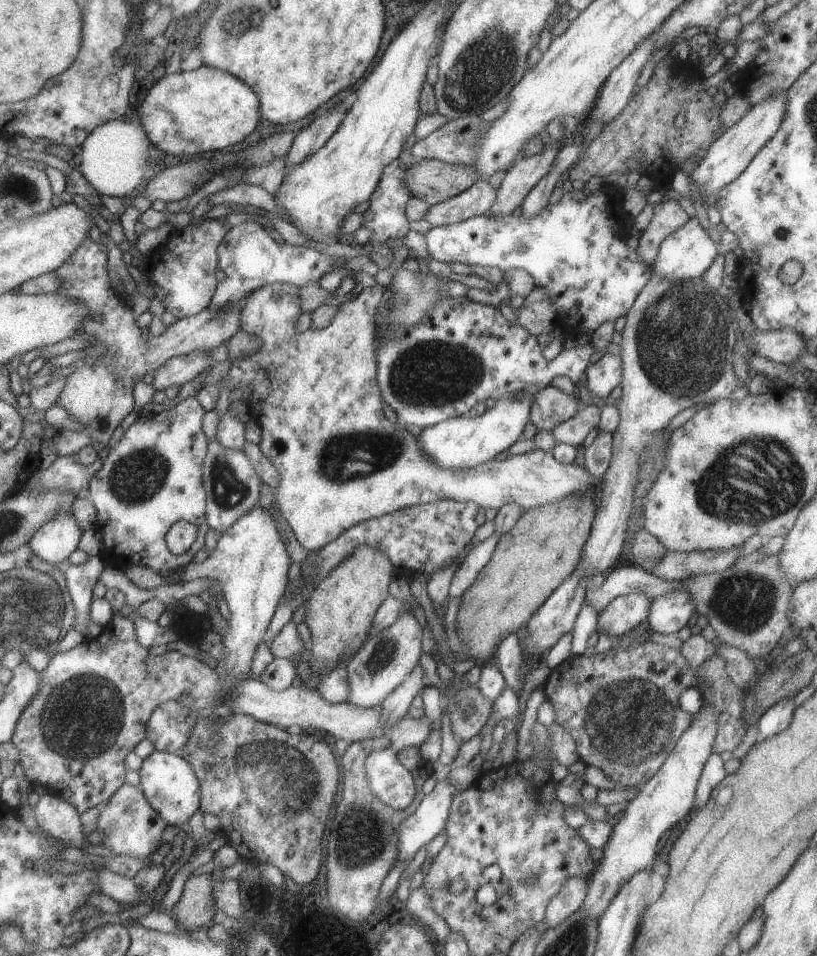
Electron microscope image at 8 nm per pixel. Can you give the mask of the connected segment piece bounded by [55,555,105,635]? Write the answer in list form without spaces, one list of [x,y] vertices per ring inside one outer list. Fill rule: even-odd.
[[[98,555],[88,556],[80,565],[73,565],[65,558],[55,566],[65,577],[67,592],[75,606],[75,624],[73,629],[85,635],[89,624],[89,608],[92,602],[91,590],[104,570],[103,562]]]

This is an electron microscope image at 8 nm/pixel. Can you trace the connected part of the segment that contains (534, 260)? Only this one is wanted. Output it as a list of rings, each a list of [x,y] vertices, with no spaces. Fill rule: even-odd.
[[[584,185],[582,190],[571,189],[571,191],[564,192],[558,202],[547,204],[547,206],[545,206],[539,214],[535,214],[533,218],[523,218],[522,215],[516,216],[515,214],[507,214],[497,218],[497,216],[487,214],[473,216],[457,224],[431,227],[431,229],[427,230],[424,234],[427,246],[426,250],[431,258],[439,262],[445,262],[447,265],[451,262],[459,262],[459,264],[467,264],[469,266],[495,266],[501,271],[523,269],[533,279],[535,287],[541,288],[541,290],[545,290],[545,294],[549,294],[549,302],[551,302],[553,310],[555,310],[562,324],[565,325],[565,328],[571,330],[570,336],[566,335],[565,339],[573,338],[573,336],[577,336],[577,334],[581,334],[581,332],[585,332],[583,334],[591,334],[591,332],[600,324],[603,324],[603,322],[614,322],[619,316],[625,314],[625,312],[629,310],[629,306],[633,304],[633,300],[635,300],[637,294],[639,294],[639,290],[645,286],[645,282],[649,280],[649,276],[652,273],[652,268],[647,266],[647,264],[637,256],[637,250],[626,245],[627,224],[631,222],[631,219],[628,215],[623,214],[619,206],[619,198],[621,198],[619,194],[615,196],[615,194],[609,194],[609,192],[607,192],[606,198],[603,188],[601,188],[601,190],[597,188],[597,190],[591,192]]]

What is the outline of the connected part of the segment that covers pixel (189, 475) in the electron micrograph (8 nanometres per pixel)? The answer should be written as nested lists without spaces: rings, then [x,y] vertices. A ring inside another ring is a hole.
[[[188,397],[175,403],[174,408],[151,414],[149,418],[139,418],[125,430],[119,444],[107,450],[102,458],[102,466],[89,480],[86,494],[95,508],[97,518],[95,530],[100,533],[103,547],[111,554],[123,556],[128,565],[147,566],[159,574],[173,573],[191,562],[198,551],[204,549],[203,538],[208,529],[205,520],[206,494],[202,485],[203,460],[207,450],[207,439],[201,430],[204,410],[197,398]],[[183,521],[197,528],[193,544],[181,554],[173,554],[166,545],[165,533],[173,522]]]

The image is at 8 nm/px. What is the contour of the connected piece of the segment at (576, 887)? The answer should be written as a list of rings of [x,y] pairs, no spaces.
[[[571,877],[561,884],[563,886],[559,888],[559,892],[553,895],[553,898],[549,898],[545,908],[544,918],[547,928],[553,928],[558,922],[563,922],[569,914],[579,909],[579,904],[585,898],[585,890],[587,890],[585,879]]]

